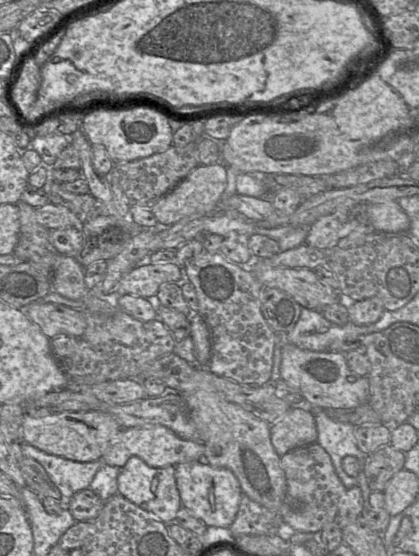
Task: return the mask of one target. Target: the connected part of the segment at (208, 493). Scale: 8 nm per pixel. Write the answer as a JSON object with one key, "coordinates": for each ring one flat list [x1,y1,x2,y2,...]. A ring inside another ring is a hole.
{"coordinates":[[191,461,175,466,175,479,182,506,194,517,207,527,230,527,236,518,243,494,238,479,230,470]]}

